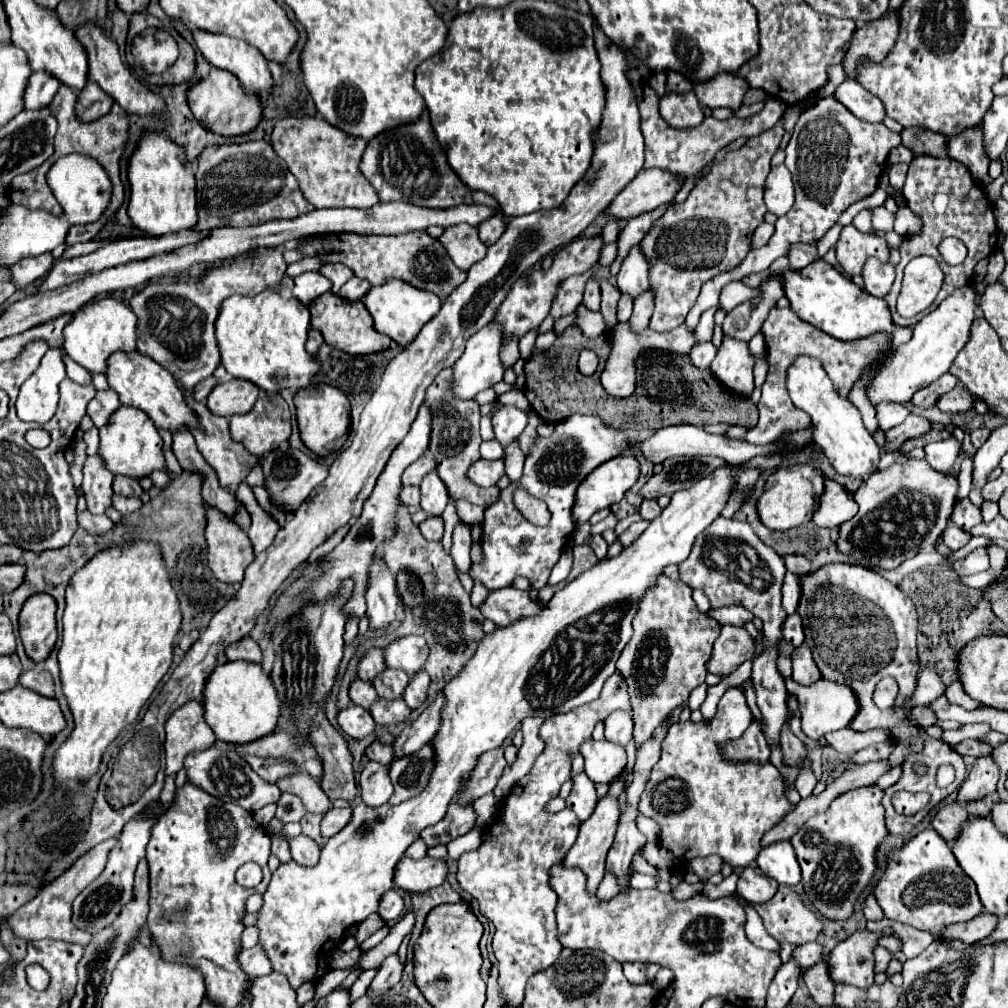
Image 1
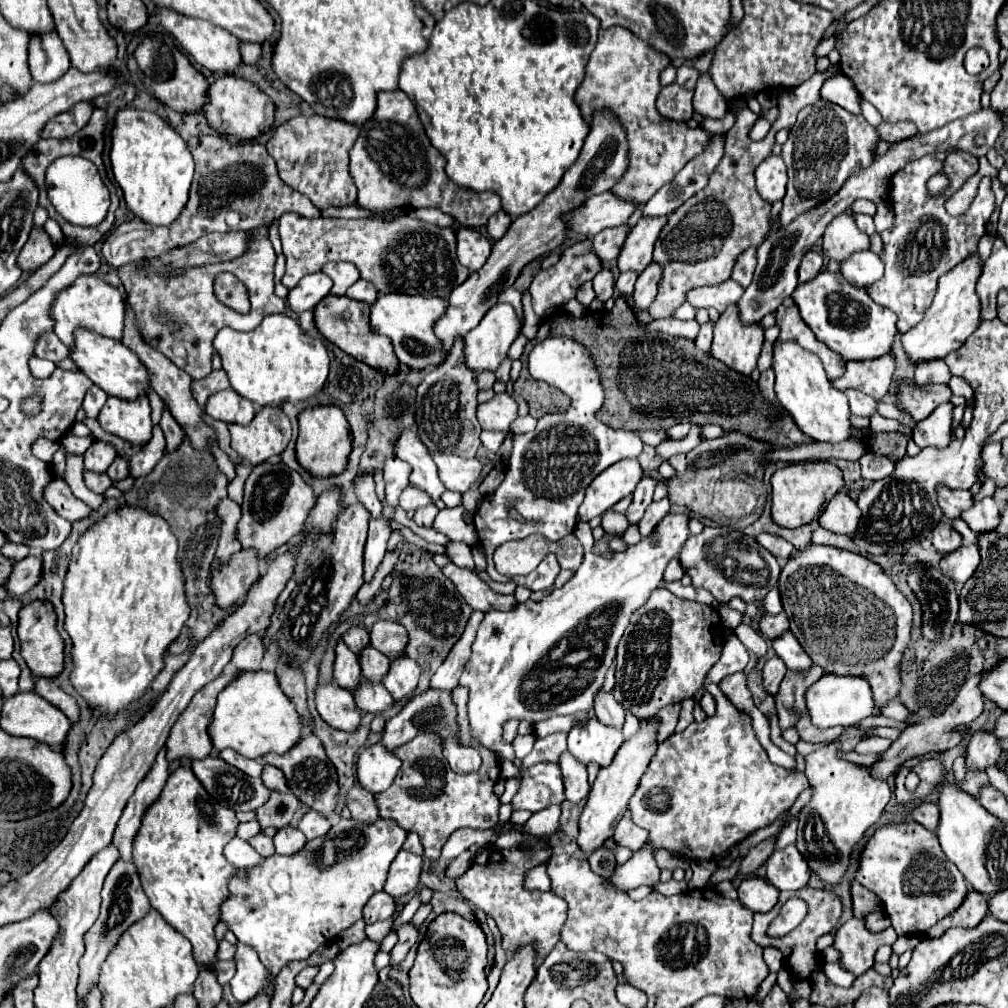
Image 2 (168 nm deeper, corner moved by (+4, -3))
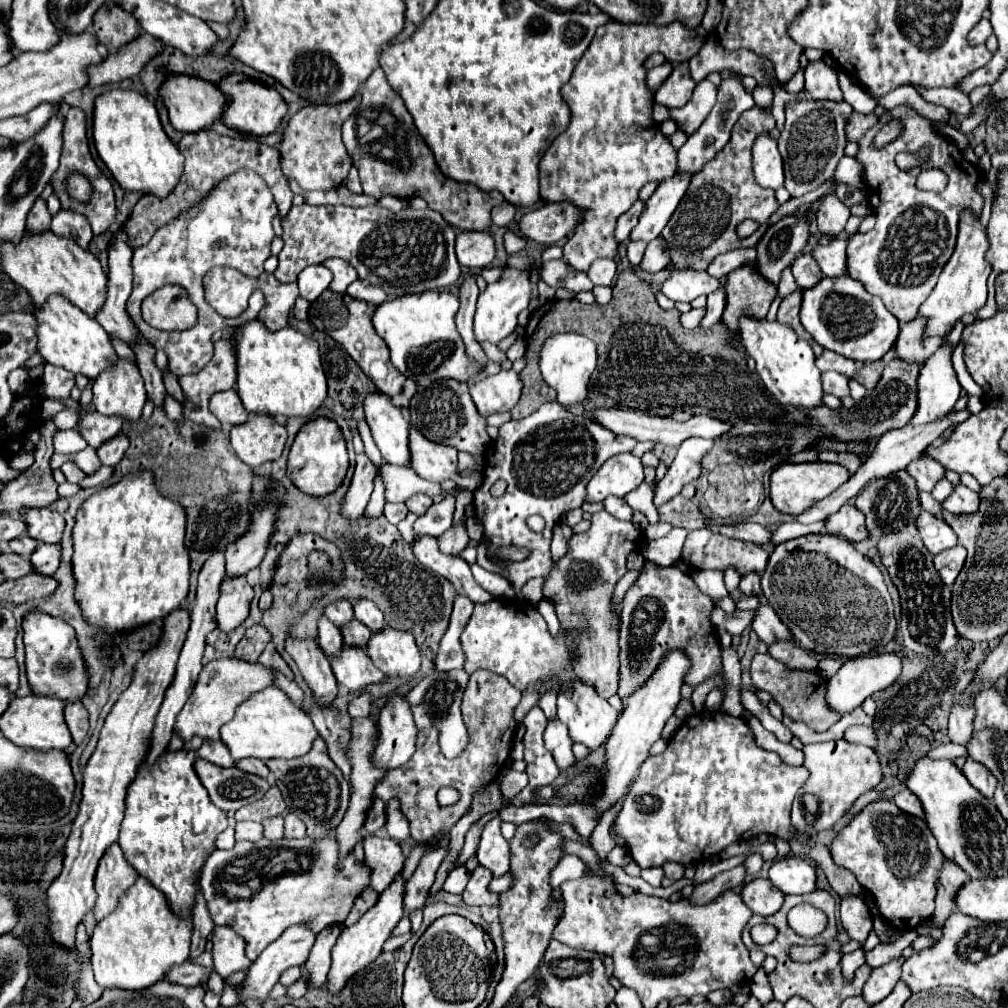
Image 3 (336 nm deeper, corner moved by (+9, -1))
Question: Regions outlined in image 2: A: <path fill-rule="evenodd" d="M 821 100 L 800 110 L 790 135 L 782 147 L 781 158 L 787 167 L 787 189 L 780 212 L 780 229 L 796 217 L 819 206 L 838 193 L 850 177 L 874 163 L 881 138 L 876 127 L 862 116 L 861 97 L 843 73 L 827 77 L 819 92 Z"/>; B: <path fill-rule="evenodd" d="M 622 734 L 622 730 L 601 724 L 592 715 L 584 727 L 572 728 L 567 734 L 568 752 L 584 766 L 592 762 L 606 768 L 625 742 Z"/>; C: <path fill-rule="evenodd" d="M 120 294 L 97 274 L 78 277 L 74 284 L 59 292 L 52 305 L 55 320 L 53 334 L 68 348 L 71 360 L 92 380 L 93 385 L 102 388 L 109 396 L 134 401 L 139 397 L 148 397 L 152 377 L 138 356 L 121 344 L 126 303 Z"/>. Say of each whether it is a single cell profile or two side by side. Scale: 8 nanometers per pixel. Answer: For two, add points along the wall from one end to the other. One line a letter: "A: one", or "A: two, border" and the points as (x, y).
A: two, border (821, 99), (826, 99), (840, 105), (851, 113), (860, 115)
B: one
C: two, border (120, 341), (104, 337), (85, 328), (80, 328), (74, 334), (74, 345), (70, 351)

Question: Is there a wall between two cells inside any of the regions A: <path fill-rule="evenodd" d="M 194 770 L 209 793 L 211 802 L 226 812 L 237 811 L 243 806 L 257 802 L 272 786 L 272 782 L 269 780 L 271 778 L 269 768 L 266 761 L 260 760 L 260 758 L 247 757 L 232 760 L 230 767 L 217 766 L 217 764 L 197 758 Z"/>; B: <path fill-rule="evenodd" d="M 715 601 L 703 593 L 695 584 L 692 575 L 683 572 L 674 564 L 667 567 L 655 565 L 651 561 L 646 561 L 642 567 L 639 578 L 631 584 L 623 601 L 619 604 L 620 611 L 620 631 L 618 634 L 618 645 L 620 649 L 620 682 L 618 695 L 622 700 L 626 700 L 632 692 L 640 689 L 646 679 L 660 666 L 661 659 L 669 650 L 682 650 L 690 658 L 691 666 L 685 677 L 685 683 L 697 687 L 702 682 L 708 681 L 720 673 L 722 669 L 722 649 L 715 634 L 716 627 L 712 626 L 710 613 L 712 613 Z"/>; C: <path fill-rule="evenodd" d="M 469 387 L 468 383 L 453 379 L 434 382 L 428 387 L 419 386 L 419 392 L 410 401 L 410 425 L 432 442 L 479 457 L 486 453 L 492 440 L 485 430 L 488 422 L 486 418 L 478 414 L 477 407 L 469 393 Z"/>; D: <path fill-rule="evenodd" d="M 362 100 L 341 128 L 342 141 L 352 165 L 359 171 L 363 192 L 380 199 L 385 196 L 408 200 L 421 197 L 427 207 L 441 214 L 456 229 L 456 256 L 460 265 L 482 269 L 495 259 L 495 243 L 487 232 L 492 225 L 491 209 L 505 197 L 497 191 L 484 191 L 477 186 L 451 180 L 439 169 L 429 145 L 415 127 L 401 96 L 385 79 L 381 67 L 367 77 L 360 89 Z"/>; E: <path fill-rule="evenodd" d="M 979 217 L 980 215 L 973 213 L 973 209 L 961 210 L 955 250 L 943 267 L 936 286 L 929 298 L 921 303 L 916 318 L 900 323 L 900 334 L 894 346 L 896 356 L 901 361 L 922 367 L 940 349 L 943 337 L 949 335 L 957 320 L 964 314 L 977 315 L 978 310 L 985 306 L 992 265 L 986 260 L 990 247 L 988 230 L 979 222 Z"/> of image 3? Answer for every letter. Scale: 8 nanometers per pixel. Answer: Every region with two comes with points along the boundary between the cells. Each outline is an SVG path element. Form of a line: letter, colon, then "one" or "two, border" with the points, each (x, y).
A: two, border (231, 765), (250, 773), (268, 779)
B: one
C: one
D: two, border (486, 231), (460, 230), (457, 232)
E: two, border (918, 315), (925, 318), (925, 326), (922, 331), (924, 335), (942, 337)

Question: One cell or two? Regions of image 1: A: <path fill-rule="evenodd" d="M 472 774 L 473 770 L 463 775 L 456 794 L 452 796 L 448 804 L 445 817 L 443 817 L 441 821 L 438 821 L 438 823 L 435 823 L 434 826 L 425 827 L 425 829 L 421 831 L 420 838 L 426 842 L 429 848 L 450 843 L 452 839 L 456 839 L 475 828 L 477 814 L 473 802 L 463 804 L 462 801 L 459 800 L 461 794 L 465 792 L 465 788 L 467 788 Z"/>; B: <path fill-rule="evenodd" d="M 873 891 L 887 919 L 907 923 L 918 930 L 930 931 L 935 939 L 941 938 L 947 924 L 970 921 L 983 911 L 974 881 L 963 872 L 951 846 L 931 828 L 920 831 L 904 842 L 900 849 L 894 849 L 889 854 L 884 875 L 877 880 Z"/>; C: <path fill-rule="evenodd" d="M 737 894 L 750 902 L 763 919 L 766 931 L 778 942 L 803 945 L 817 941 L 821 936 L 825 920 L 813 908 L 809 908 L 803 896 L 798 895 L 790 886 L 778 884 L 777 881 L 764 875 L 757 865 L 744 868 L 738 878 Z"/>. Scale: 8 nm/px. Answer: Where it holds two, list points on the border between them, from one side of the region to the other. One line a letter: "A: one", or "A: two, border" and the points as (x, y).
A: one
B: one
C: two, border (779, 884), (768, 900), (754, 906)

